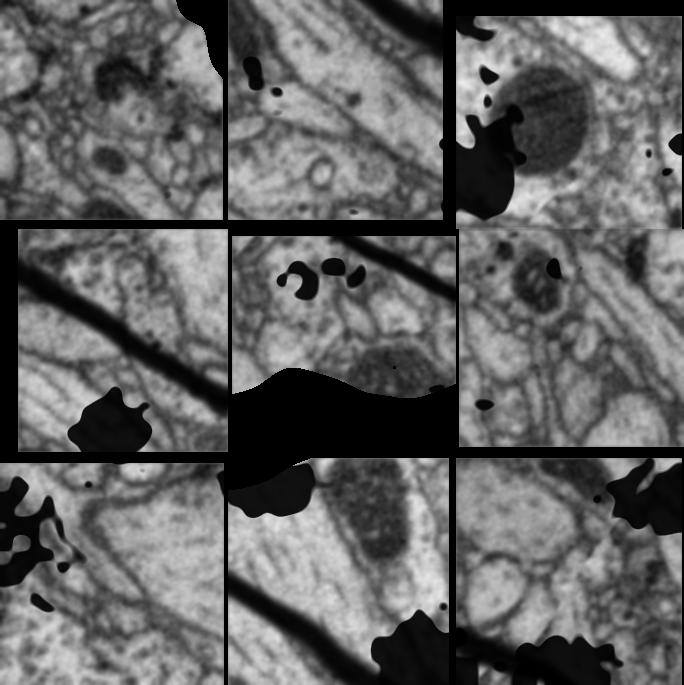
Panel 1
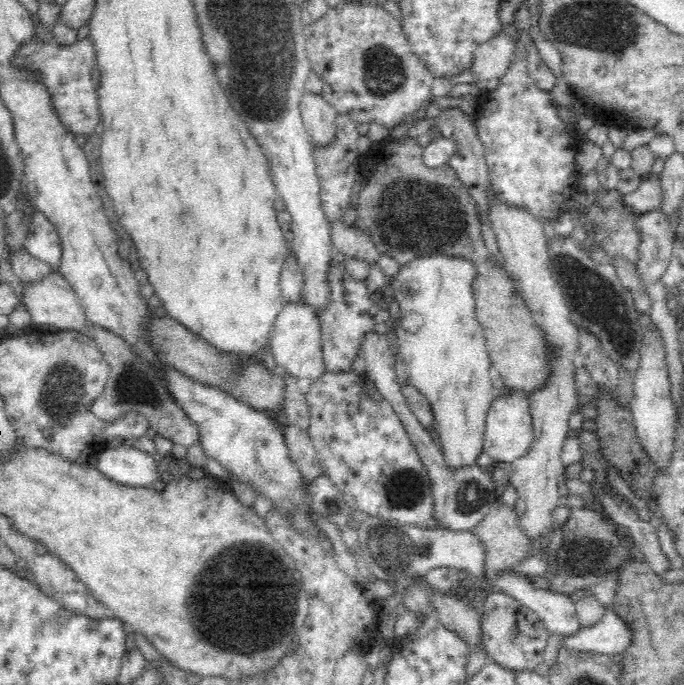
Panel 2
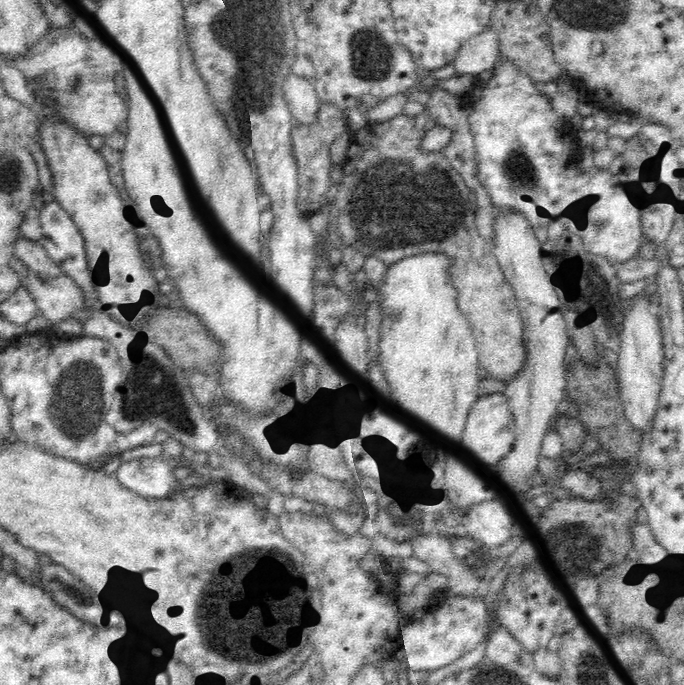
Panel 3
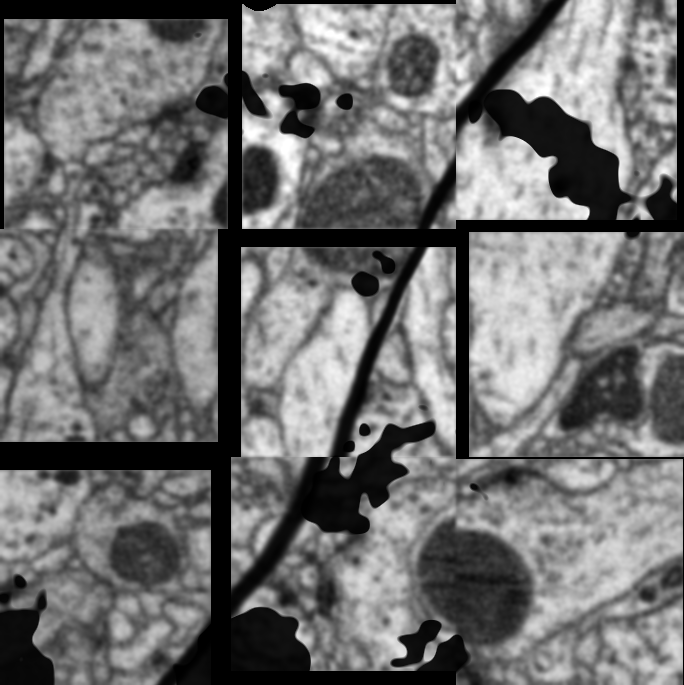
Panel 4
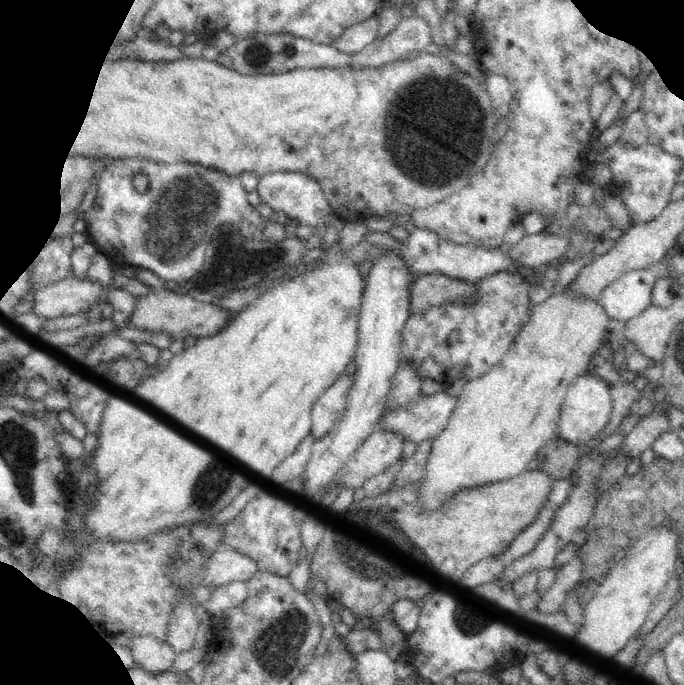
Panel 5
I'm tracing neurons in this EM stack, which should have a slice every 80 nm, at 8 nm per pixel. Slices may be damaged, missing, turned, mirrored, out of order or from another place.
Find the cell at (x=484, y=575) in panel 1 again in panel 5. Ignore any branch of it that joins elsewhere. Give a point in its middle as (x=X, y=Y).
(x=588, y=407)

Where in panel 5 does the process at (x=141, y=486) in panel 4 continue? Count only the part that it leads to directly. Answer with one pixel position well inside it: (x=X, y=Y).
(x=643, y=436)

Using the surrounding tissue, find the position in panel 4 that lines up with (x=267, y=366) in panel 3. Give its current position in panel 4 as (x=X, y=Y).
(x=502, y=366)

